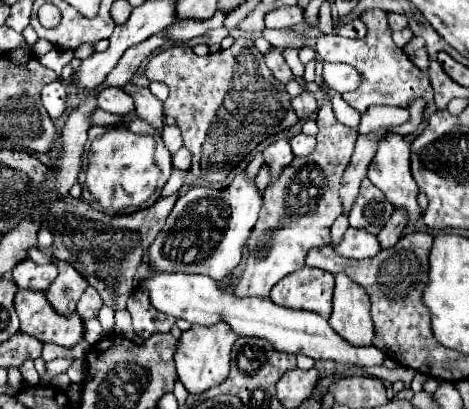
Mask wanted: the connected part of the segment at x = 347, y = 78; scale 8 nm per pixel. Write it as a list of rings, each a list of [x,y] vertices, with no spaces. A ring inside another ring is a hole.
[[[323,64],[323,82],[325,88],[335,90],[339,94],[357,90],[357,84],[361,84],[361,74],[353,70],[349,64]]]

